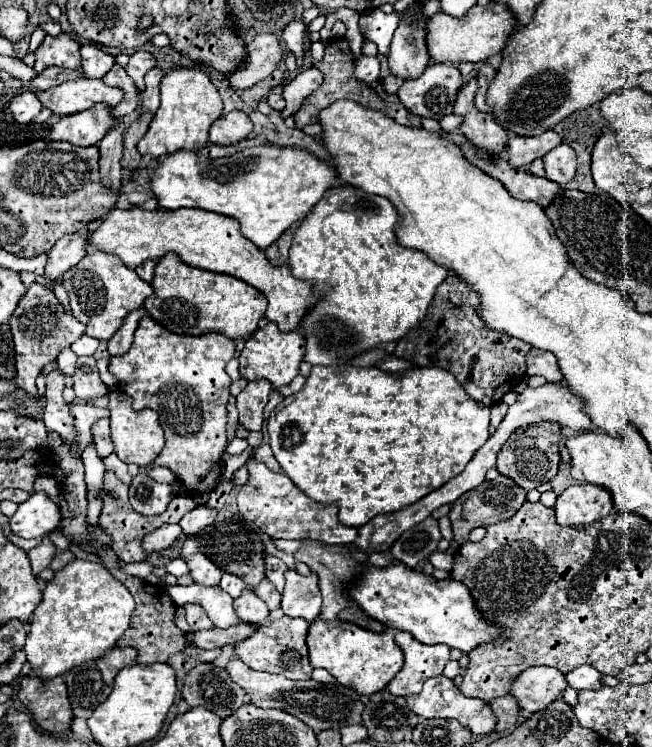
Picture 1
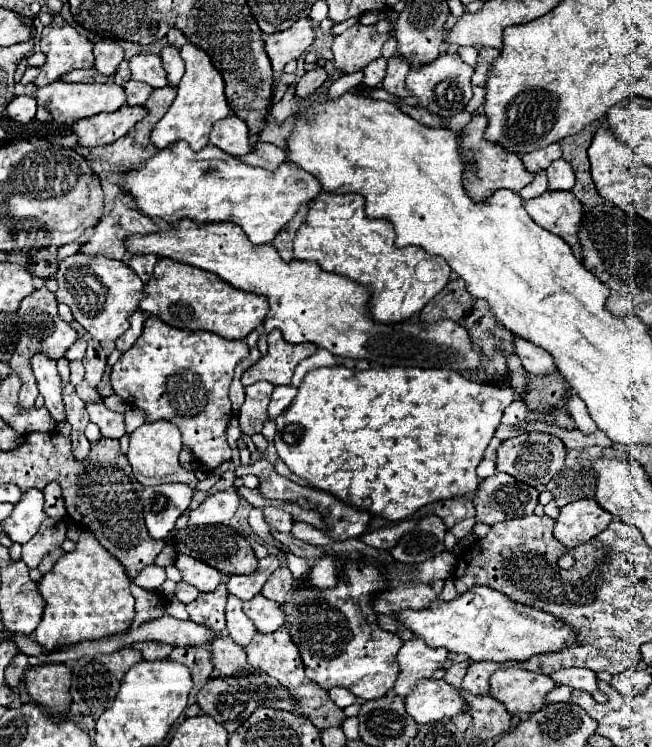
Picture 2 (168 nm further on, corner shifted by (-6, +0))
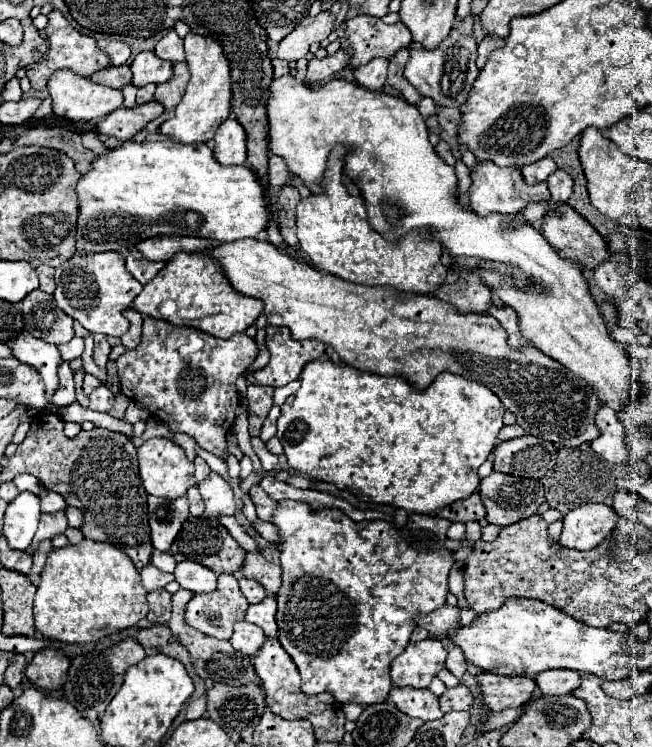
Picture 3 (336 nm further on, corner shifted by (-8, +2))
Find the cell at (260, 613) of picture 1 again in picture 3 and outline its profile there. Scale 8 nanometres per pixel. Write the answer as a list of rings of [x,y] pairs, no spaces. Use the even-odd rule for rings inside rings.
[[[264,598],[260,604],[252,604],[246,612],[246,620],[260,626],[266,636],[274,638],[278,634],[276,630],[276,604],[274,598]]]

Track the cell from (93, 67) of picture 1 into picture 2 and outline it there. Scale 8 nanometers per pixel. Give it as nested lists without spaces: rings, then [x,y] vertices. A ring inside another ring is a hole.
[[[98,42],[94,44],[94,58],[96,72],[102,76],[112,76],[116,66],[124,60],[124,50],[116,42]]]

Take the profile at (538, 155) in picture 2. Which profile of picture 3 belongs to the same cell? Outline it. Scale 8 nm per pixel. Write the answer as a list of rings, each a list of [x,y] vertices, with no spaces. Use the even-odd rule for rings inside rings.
[[[542,158],[542,160],[534,162],[534,164],[522,166],[520,168],[520,174],[522,174],[522,178],[524,178],[526,184],[534,186],[534,184],[544,182],[554,170],[556,170],[556,164],[552,162],[552,158]]]

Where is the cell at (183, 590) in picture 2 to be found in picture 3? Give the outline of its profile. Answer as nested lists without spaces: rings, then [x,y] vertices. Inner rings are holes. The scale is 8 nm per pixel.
[[[180,588],[176,594],[172,594],[172,618],[168,622],[168,628],[172,630],[172,634],[178,638],[178,642],[190,652],[190,660],[194,666],[194,672],[204,678],[204,680],[212,680],[212,682],[222,682],[222,684],[248,684],[248,682],[258,682],[258,676],[254,672],[254,666],[250,664],[250,658],[244,658],[242,652],[234,650],[232,644],[228,640],[218,640],[218,638],[210,638],[194,628],[190,628],[184,622],[184,610],[186,604],[190,602],[194,594],[190,590]]]

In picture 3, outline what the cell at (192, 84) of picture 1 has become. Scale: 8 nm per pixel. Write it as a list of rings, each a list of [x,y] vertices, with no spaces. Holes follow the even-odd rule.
[[[188,32],[188,36],[184,38],[184,46],[186,46],[186,64],[190,68],[192,78],[188,82],[186,94],[182,96],[182,102],[176,106],[174,118],[166,120],[160,132],[174,136],[176,140],[186,142],[186,144],[208,142],[212,140],[218,126],[230,114],[230,98],[232,98],[230,62],[222,50],[222,44],[214,38]]]

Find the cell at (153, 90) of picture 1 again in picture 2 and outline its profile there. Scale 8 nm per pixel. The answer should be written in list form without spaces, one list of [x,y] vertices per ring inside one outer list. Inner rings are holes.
[[[166,46],[160,54],[162,58],[162,66],[166,70],[166,78],[168,78],[168,86],[176,86],[184,74],[184,62],[178,54],[176,46]]]

